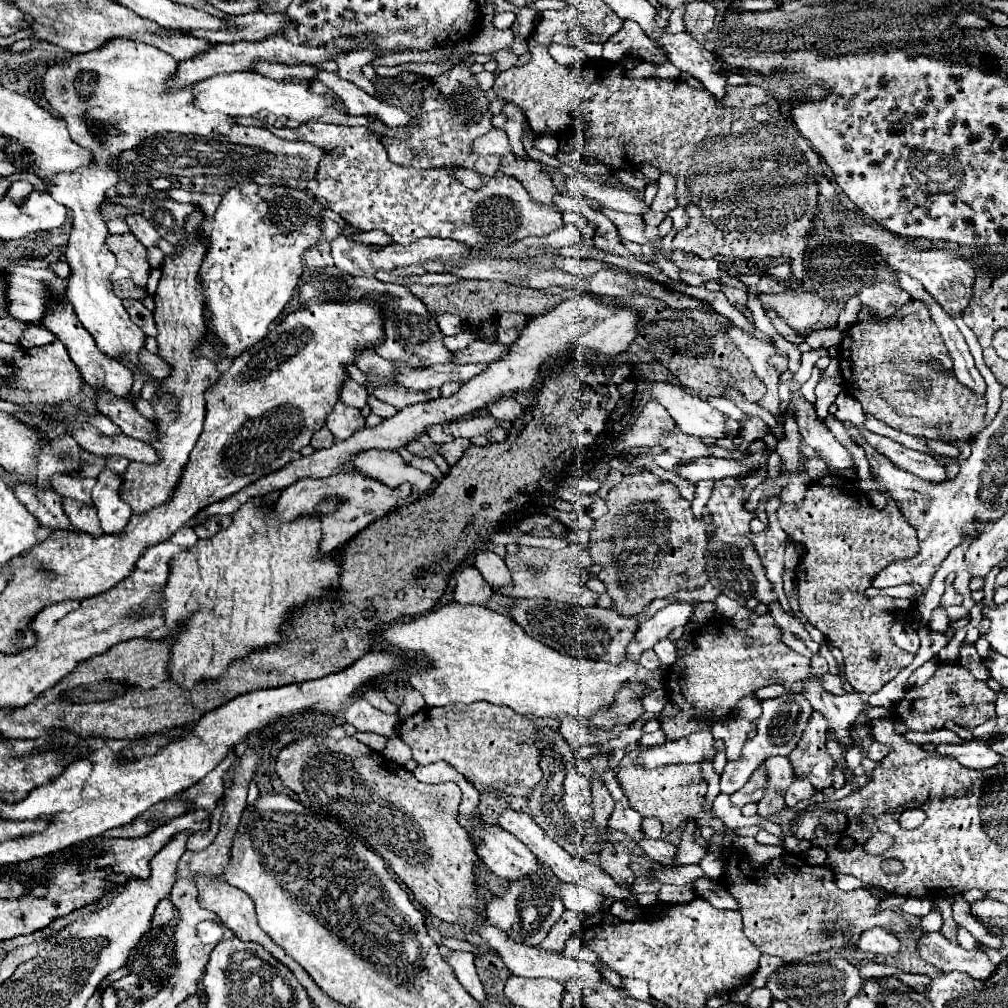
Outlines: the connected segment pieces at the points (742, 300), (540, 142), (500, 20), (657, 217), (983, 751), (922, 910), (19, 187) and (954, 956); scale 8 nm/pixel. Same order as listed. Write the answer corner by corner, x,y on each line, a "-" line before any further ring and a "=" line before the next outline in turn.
720,282
717,283
721,286
722,291
728,299
729,303
737,310
739,310
740,306
748,305
748,296
745,291
738,288
725,286
=
538,134
534,138
534,148
540,152
556,152
558,150
558,138
550,138
544,134
=
507,11
507,12
495,14
492,19
492,23
495,28
499,30
506,30
511,28
515,19
516,19
516,15
511,11
=
662,174
658,180
658,194
652,202
652,208
648,214
644,214
644,234
650,238
650,246
654,252
658,252
656,244
656,234
658,234
658,224
664,220
666,212
676,206
676,178
672,174
=
966,742
966,744
938,744
936,752
942,756
956,758
962,766
972,770
986,770
998,764
1000,756
994,754
986,744
=
907,897
904,904
902,905
902,910
905,913
912,914
923,918
931,911
932,901
928,898
912,898
=
18,180
12,184
12,188
8,190
8,197
11,198
16,204
21,204
24,201
24,198
33,191
34,186
26,180
=
940,932
924,934
920,938
918,954
928,964
942,972
964,972
974,980
990,980
996,972
996,964
980,950
964,950
962,946
946,940

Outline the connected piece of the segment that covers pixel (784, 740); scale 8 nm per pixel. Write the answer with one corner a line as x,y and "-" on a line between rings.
784,694
780,698
764,700
762,702
762,716
756,722
758,734
754,738
746,740
740,760
726,764
726,770
724,770
722,778
720,778
722,792
734,794
736,790
740,790
748,782
748,778
752,776
752,772
758,766
762,766
762,762
766,758
770,758
770,756
788,756
796,748
796,744
800,742
800,738
802,738
802,734
806,730
806,724
810,720
812,712
814,710
812,710
810,702
804,696
798,696
798,694

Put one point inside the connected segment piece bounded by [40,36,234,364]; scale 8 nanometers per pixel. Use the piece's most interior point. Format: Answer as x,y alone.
110,98

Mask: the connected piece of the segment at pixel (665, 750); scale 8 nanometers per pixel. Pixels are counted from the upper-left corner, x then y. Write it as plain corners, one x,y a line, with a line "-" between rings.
696,732
670,744
658,744
654,748
640,746
640,760
644,768
658,768
664,764
692,764
714,760
718,754
710,732

